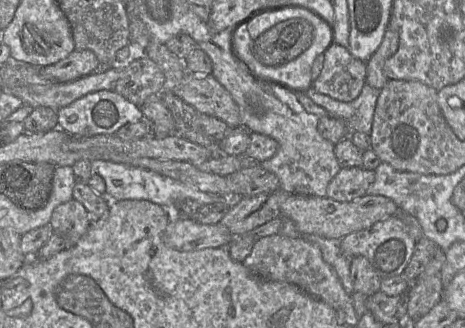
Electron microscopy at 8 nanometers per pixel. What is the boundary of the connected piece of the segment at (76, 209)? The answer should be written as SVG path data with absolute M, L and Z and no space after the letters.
M74 198L58 205L52 212L52 232L66 240L66 248L76 244L87 232L90 217L84 206Z

